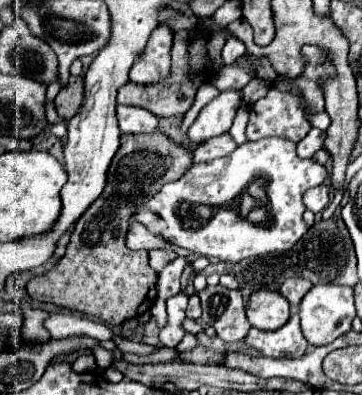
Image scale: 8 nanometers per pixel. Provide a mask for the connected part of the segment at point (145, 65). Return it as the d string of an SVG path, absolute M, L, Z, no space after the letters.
M156 27L146 43L146 59L140 59L130 69L132 83L158 83L170 75L170 51L172 31L168 27Z

